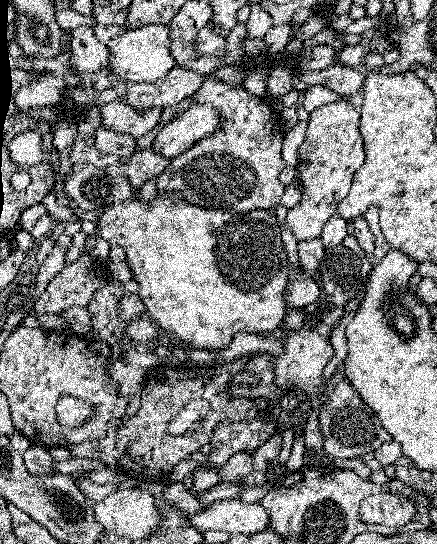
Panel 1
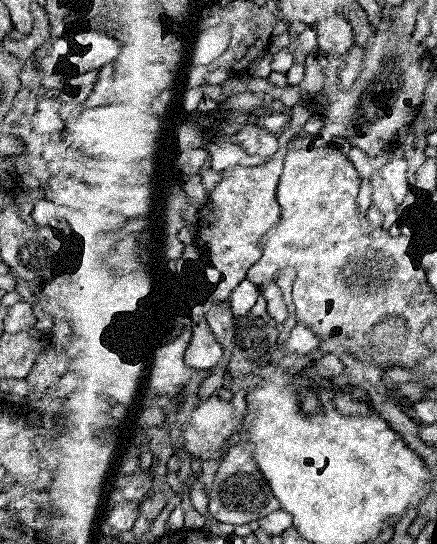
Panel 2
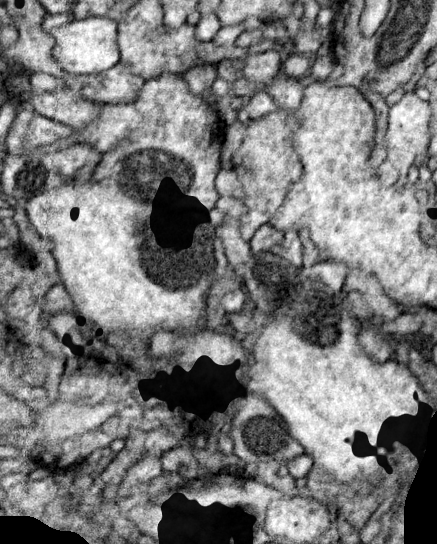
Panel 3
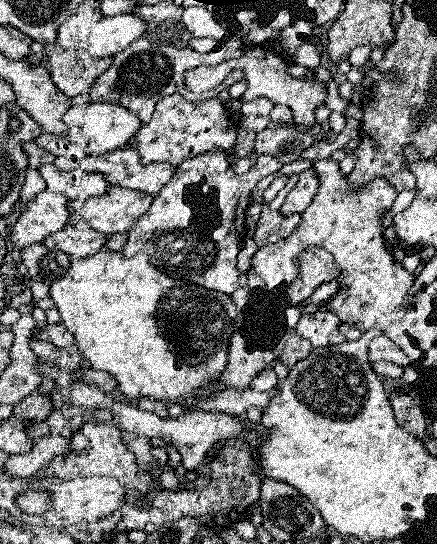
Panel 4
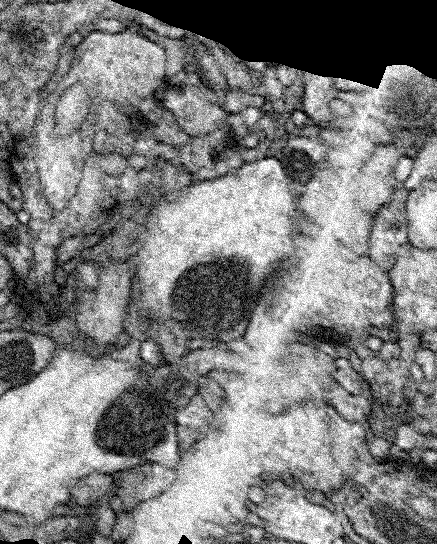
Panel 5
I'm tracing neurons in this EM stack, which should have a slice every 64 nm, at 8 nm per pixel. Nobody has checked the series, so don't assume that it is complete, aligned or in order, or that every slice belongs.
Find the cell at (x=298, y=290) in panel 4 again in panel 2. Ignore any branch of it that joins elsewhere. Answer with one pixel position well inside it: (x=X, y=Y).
(x=246, y=208)

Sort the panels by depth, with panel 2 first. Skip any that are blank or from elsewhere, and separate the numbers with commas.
2, 1, 3, 5, 4

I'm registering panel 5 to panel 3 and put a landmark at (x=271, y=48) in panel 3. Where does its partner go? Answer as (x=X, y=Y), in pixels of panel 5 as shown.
(x=404, y=399)

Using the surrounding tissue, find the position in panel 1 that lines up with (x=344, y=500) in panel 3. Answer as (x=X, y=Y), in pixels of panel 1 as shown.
(x=436, y=484)

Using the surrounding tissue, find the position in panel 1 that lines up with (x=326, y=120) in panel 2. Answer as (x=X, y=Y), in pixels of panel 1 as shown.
(x=403, y=48)

